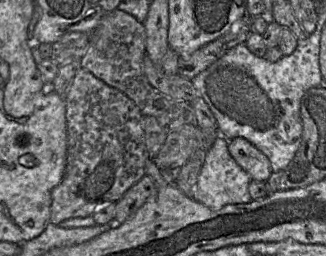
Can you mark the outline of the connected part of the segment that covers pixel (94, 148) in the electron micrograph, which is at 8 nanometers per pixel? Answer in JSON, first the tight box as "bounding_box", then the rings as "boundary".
{"bounding_box":[50,68,149,225],"boundary":[[[81,68],[74,77],[64,101],[67,122],[67,163],[61,182],[51,194],[50,223],[54,225],[71,218],[92,216],[100,206],[121,200],[126,192],[145,176],[145,165],[149,159],[143,130],[144,115],[124,93]]]}

